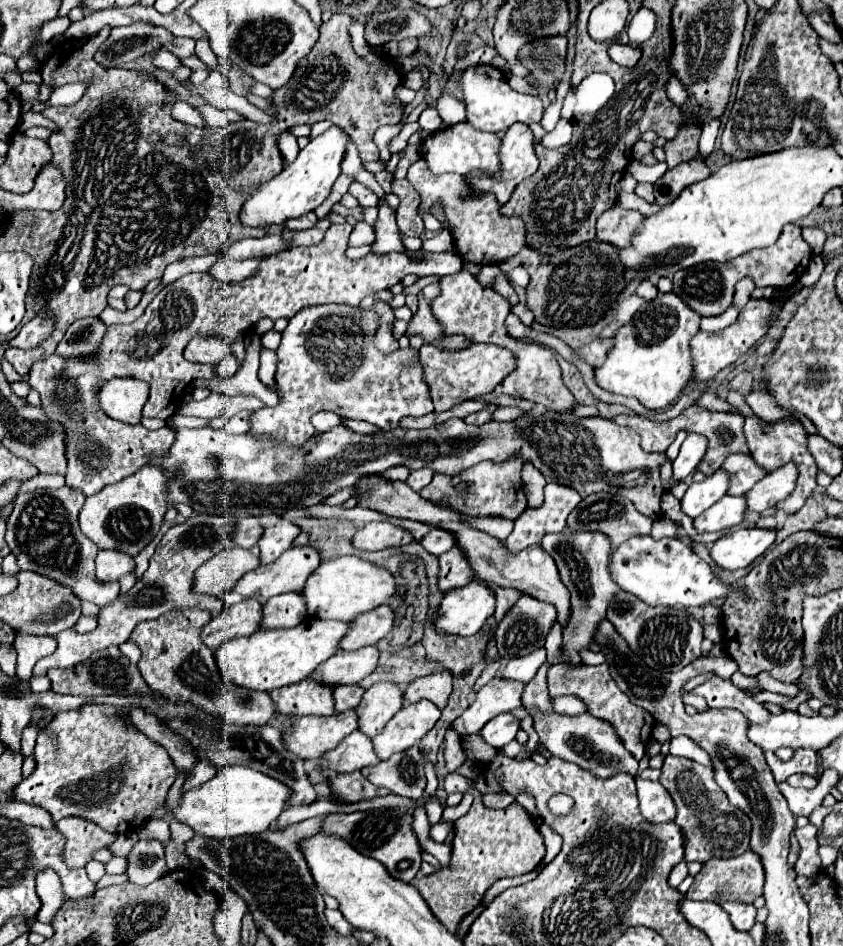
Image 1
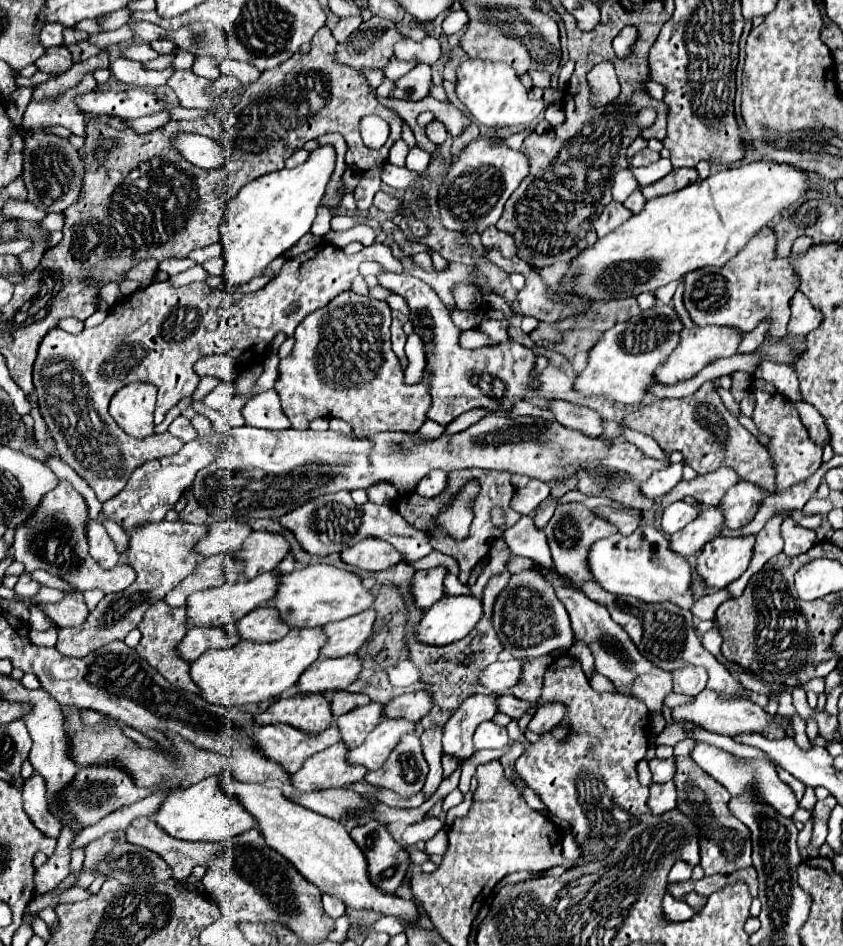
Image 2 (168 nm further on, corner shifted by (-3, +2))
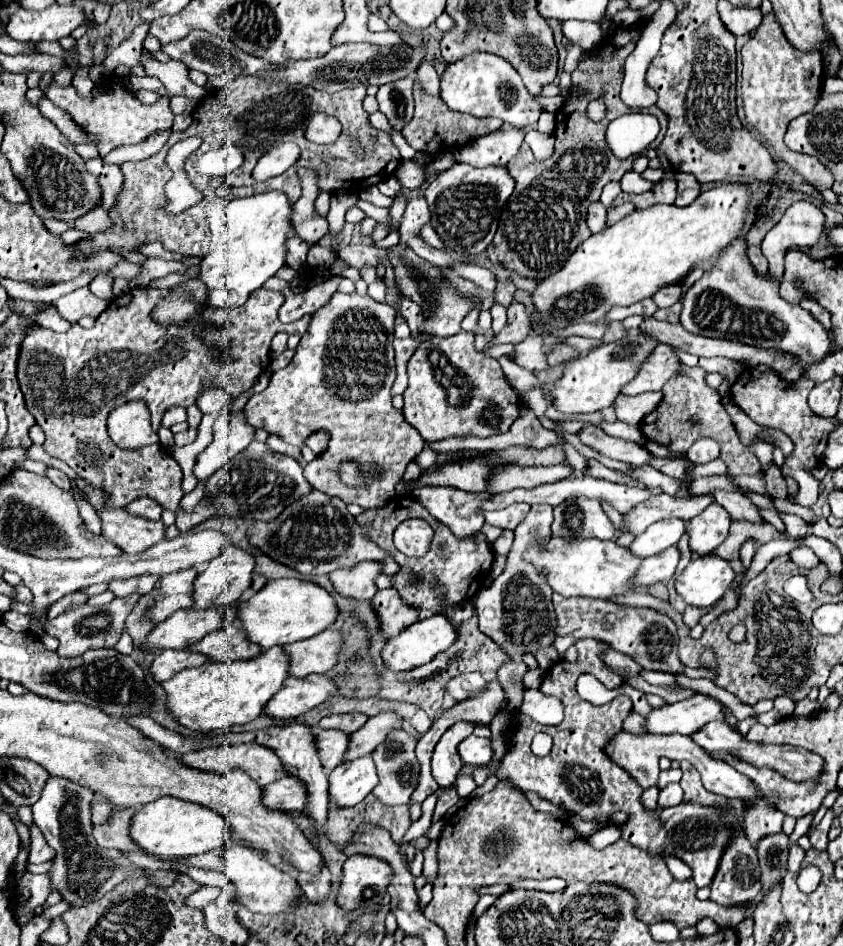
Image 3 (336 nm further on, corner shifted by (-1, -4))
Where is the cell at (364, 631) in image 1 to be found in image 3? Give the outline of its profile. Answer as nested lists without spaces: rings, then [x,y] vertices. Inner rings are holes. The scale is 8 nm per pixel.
[[[325,630],[297,644],[285,644],[289,654],[289,676],[305,678],[309,674],[325,674],[337,662],[343,634],[339,630]]]

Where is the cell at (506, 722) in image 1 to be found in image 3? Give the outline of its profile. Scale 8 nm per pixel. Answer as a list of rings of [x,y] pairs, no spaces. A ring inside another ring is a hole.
[[[477,736],[465,738],[457,746],[457,752],[459,752],[463,764],[471,764],[471,766],[487,764],[491,760],[491,756],[493,756],[493,752],[491,752],[491,740],[489,738],[477,738]]]

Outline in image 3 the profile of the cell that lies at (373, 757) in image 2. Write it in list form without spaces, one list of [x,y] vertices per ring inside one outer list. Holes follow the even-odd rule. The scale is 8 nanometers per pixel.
[[[371,756],[339,764],[329,774],[329,802],[335,808],[349,808],[361,802],[377,786],[377,772]]]

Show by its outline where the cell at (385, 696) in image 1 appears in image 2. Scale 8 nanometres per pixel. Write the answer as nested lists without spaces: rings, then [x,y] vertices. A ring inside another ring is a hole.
[[[369,702],[367,706],[355,708],[341,718],[337,718],[337,728],[341,730],[341,740],[349,746],[361,746],[367,734],[383,720],[383,706],[377,702]]]

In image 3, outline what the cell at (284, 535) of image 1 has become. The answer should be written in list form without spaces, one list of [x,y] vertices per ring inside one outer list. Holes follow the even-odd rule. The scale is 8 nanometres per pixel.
[[[227,546],[221,550],[221,554],[209,562],[209,566],[199,572],[193,584],[193,608],[195,610],[205,610],[205,608],[223,608],[223,606],[233,606],[243,592],[249,590],[251,578],[253,578],[253,568],[255,568],[255,558],[235,546]]]

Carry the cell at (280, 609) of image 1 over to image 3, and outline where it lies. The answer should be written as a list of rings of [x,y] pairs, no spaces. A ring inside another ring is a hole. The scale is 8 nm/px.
[[[227,628],[215,630],[207,634],[203,640],[193,644],[189,650],[207,656],[209,662],[233,662],[233,660],[251,660],[255,658],[261,648],[245,640],[241,628]]]

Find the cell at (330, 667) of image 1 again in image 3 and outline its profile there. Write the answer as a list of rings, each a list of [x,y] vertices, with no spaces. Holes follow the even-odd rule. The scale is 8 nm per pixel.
[[[309,674],[305,678],[287,678],[281,692],[269,700],[263,716],[275,720],[291,720],[297,718],[311,708],[327,702],[335,694],[335,684],[327,680],[323,674]]]

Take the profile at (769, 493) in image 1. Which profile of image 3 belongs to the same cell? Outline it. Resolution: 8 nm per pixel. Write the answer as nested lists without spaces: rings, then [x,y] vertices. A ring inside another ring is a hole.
[[[709,504],[699,516],[687,522],[685,532],[689,534],[689,550],[697,556],[707,556],[717,548],[729,534],[729,514],[719,504]]]

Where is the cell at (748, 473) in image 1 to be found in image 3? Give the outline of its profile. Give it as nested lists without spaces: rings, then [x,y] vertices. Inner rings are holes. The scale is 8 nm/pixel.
[[[659,494],[651,496],[645,502],[637,504],[633,510],[623,514],[623,522],[619,526],[619,532],[631,532],[631,534],[641,534],[645,532],[653,522],[667,520],[667,518],[681,518],[681,520],[691,520],[703,508],[707,508],[713,502],[711,496],[689,496],[687,500]]]

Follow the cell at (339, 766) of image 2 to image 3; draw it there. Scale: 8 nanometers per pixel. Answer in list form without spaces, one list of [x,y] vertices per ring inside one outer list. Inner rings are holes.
[[[285,776],[273,784],[267,784],[263,788],[261,800],[263,800],[263,806],[269,810],[301,812],[305,806],[305,788],[297,778]]]

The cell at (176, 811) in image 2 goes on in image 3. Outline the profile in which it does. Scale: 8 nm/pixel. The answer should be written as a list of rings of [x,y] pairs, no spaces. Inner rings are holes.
[[[159,798],[151,804],[141,806],[135,812],[129,824],[129,836],[145,854],[157,860],[177,860],[205,854],[223,846],[229,836],[229,830],[223,816],[211,812],[209,808],[177,798]]]

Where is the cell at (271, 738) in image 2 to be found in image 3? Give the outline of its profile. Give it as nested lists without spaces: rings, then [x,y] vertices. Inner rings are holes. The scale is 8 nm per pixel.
[[[237,744],[237,746],[215,746],[215,748],[201,748],[183,754],[181,764],[189,768],[197,768],[203,772],[215,772],[215,774],[229,774],[231,770],[243,770],[247,772],[261,788],[273,780],[279,780],[281,776],[287,776],[287,772],[281,768],[281,762],[277,760],[275,752],[259,746],[259,744]]]

